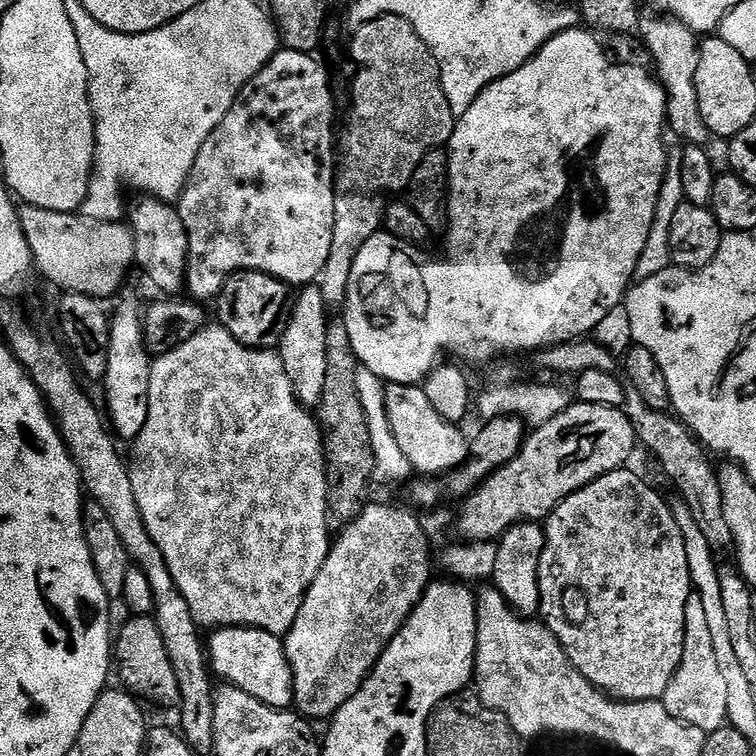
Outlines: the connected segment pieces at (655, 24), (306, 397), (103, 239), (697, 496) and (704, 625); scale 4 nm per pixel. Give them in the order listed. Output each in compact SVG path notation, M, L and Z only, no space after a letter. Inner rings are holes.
M652 14L652 17L641 19L638 29L639 35L644 35L644 44L648 47L648 52L652 55L652 60L657 64L654 68L655 75L658 77L660 85L664 87L664 93L668 99L668 119L667 127L673 137L687 142L692 146L707 145L710 140L710 133L706 125L702 122L702 114L698 110L698 92L696 90L696 71L698 70L698 58L700 57L700 40L697 33L690 31L681 20L673 20L667 14Z
M304 286L299 292L292 305L292 317L286 326L286 334L282 334L278 351L296 399L305 408L312 410L322 398L322 385L326 379L326 330L330 318L326 316L327 309L319 288Z
M24 204L19 209L19 214L22 234L26 234L26 242L30 246L35 271L39 275L41 272L54 287L60 288L61 293L86 294L95 300L107 301L107 296L114 295L123 286L128 271L136 264L136 238L127 223L95 220L83 214L46 210L33 204Z
M631 386L624 389L624 408L630 422L636 431L637 441L654 459L660 463L660 468L672 479L674 487L680 491L679 499L686 506L690 506L690 514L694 514L694 522L698 522L698 530L702 530L706 542L710 542L712 551L723 554L732 548L730 526L726 523L726 516L722 514L722 492L716 477L717 469L712 468L709 453L703 444L680 423L675 415L668 412L650 410L646 402L642 402L642 394Z
M695 594L686 602L686 634L682 646L682 662L670 686L666 686L662 702L671 716L702 730L705 734L717 732L728 724L726 678L722 678L722 666L718 666L718 658L714 655L714 642L711 641L710 625L702 607L702 598Z

